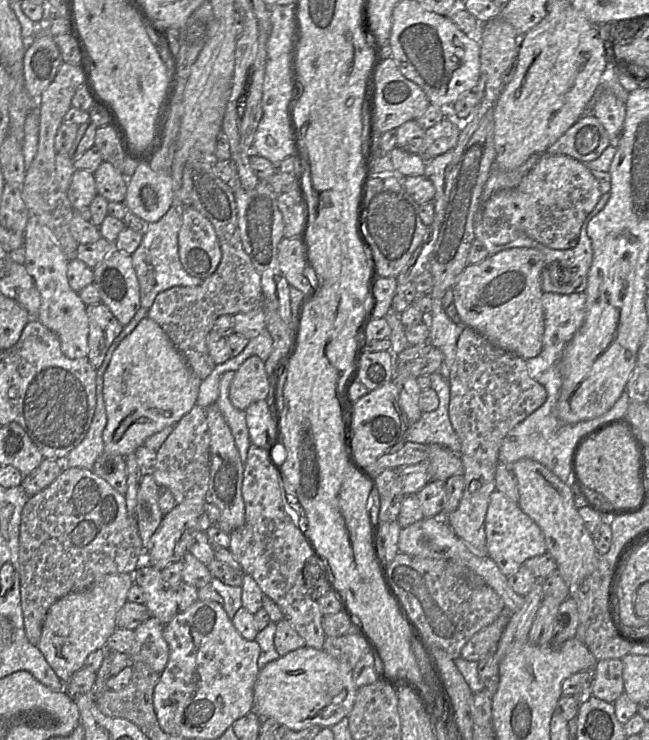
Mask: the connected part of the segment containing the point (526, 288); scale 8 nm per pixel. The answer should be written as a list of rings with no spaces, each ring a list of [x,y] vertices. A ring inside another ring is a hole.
[[[533,248],[507,249],[490,255],[484,261],[467,265],[451,291],[453,304],[464,326],[484,336],[494,346],[525,360],[536,357],[542,349],[544,311],[541,275],[545,267],[539,250]]]

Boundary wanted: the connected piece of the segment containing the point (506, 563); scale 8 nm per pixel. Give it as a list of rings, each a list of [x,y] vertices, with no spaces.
[[[494,490],[490,494],[484,527],[487,556],[506,577],[516,573],[527,559],[546,552],[544,535],[539,526],[519,508],[517,503],[500,491]]]

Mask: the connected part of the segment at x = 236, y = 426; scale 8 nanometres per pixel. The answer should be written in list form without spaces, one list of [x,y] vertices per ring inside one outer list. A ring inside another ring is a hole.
[[[227,371],[221,376],[219,381],[219,395],[215,404],[229,426],[241,461],[245,464],[251,441],[249,438],[245,411],[239,410],[233,406],[229,398],[229,388],[233,377],[233,371]]]

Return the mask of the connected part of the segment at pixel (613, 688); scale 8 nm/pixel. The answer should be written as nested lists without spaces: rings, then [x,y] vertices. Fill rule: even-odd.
[[[620,659],[598,660],[591,686],[592,696],[614,703],[624,692],[622,661]]]

